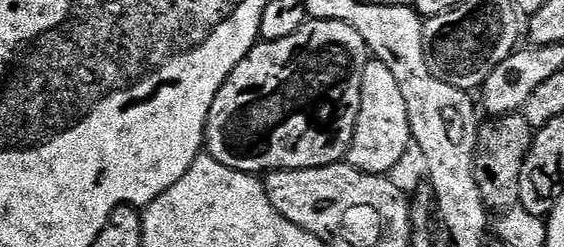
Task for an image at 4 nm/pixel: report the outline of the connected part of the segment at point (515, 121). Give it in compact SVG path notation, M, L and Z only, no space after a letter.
M522 112L506 113L503 117L487 119L480 124L475 144L475 178L481 199L488 210L506 211L519 205L521 167L531 146L533 130Z

